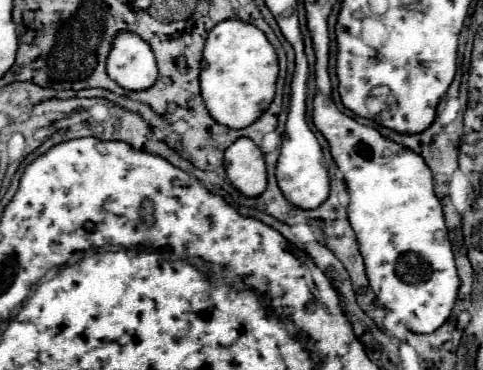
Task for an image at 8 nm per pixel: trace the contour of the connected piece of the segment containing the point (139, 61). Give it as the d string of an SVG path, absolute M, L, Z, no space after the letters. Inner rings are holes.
M120 31L112 39L106 69L110 79L130 91L148 89L158 77L152 47L132 31Z

